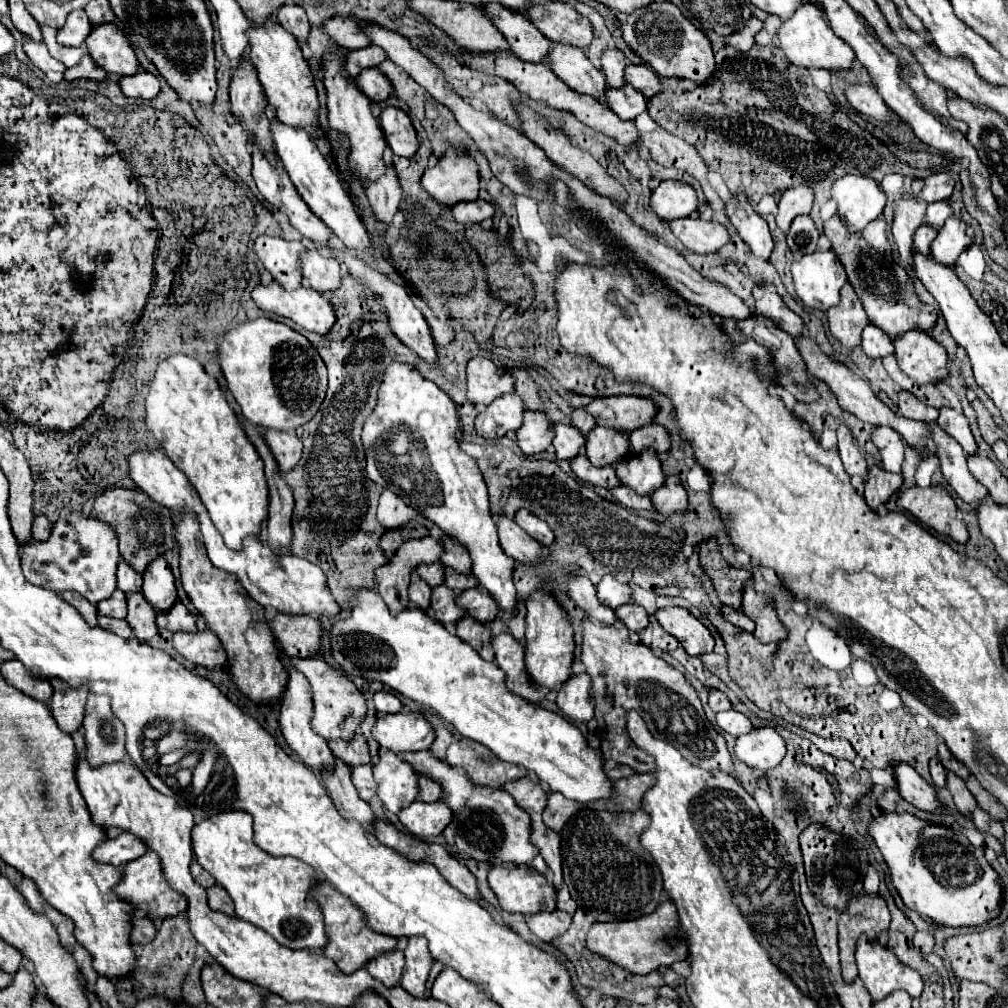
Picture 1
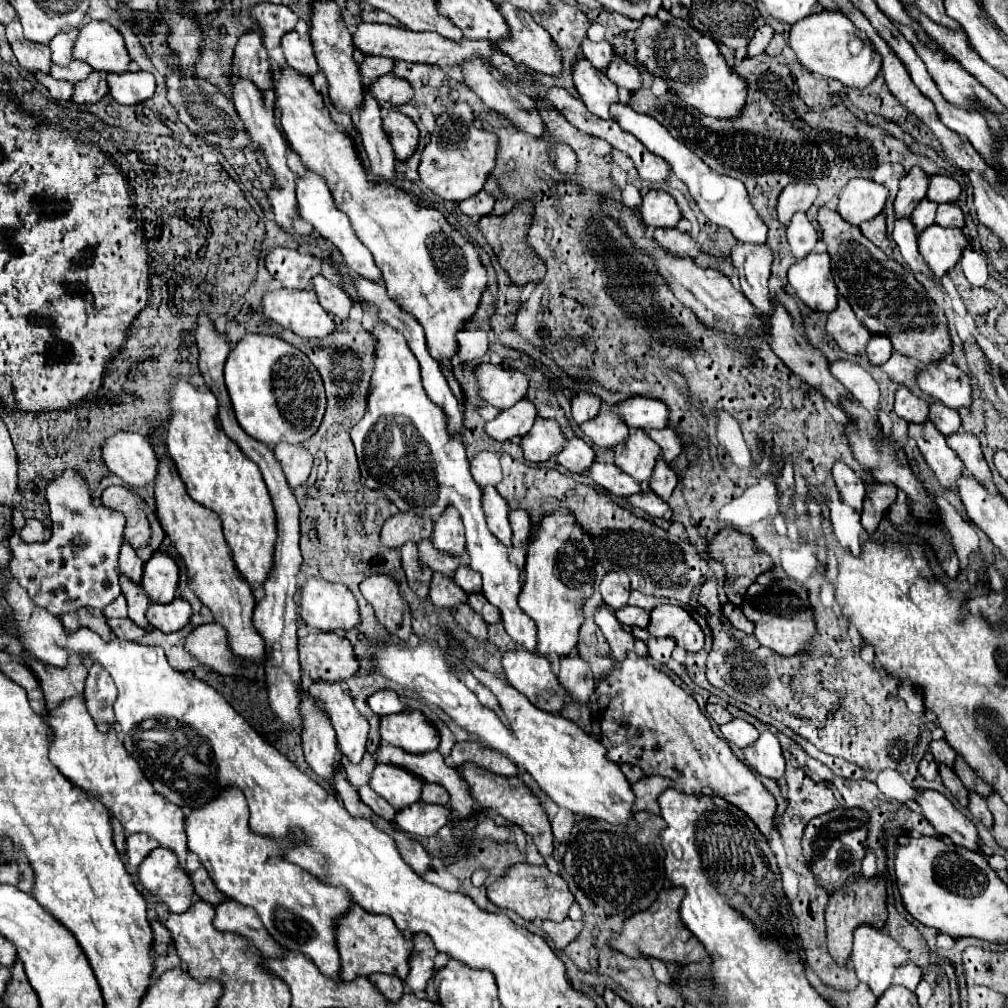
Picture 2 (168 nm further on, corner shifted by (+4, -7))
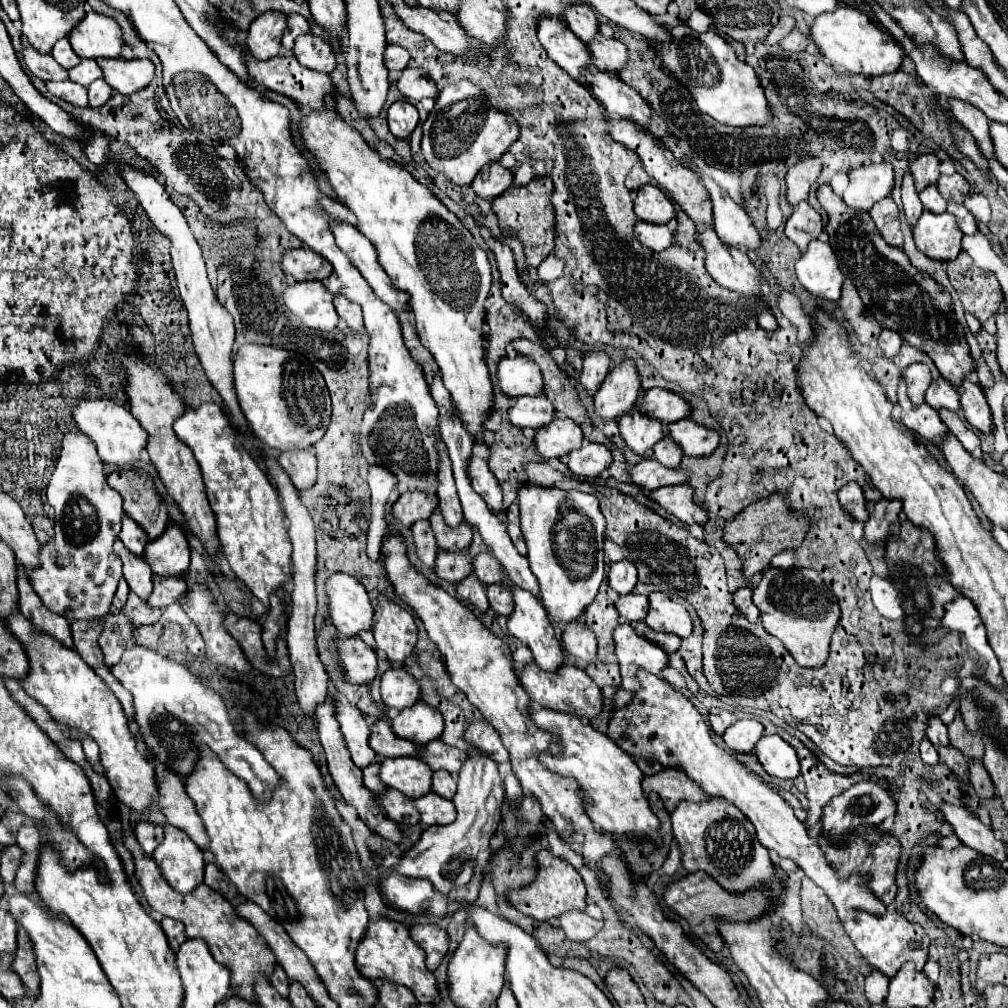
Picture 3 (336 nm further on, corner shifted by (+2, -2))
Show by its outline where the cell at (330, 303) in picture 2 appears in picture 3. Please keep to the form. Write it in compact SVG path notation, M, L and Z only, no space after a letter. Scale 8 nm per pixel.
M335 294L335 310L339 314L339 318L343 320L343 324L351 330L363 330L363 316L361 316L361 310L357 304L349 302L345 296L341 294Z

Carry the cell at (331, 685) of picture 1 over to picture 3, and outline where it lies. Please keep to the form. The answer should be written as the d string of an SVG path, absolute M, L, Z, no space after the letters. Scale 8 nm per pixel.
M337 702L337 720L341 724L355 766L363 768L371 762L377 762L377 754L369 746L369 724L363 718L363 714L351 704Z

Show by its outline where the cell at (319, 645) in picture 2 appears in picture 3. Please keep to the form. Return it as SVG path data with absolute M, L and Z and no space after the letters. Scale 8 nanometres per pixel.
M359 636L335 640L339 660L347 670L347 682L369 684L377 676L377 654Z

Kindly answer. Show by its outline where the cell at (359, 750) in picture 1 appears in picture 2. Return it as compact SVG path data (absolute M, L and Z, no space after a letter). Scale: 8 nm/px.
M365 753L365 755L363 755L363 761L361 761L359 765L353 765L349 759L343 759L341 763L343 763L343 769L345 769L345 773L347 773L347 779L351 781L353 787L365 785L365 783L369 781L369 777L371 777L373 767L377 765L375 759L371 757L371 753Z

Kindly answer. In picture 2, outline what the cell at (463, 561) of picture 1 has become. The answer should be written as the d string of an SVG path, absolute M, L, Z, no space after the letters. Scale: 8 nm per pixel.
M449 507L449 511L445 511L445 515L435 521L431 541L437 551L443 551L451 557L461 557L465 553L465 535L461 519L453 507Z

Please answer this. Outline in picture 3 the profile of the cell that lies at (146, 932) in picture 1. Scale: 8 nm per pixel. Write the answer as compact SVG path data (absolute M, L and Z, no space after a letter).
M163 918L163 922L161 922L161 928L163 928L163 932L165 932L165 936L167 936L167 942L169 942L169 946L177 952L179 950L179 946L187 940L187 934L185 934L185 926L181 924L181 922L177 922L177 920L171 920L171 918Z

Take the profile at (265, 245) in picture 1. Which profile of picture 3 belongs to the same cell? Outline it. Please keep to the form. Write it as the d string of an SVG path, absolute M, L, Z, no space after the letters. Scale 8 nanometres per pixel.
M307 246L289 250L281 266L285 274L291 274L295 280L325 280L331 276L331 264Z

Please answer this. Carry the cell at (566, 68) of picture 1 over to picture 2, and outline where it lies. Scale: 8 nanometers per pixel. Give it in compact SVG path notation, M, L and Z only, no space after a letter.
M503 3L499 11L511 29L511 39L505 43L497 43L497 49L501 49L515 63L521 63L531 71L537 71L543 75L559 75L563 71L563 57L561 57L557 43L551 39L551 35L539 23L535 23L535 19L529 13L515 9L511 3Z

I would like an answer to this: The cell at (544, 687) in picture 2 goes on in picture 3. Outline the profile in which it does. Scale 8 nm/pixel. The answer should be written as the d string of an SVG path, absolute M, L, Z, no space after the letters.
M529 664L519 674L519 678L521 678L521 684L525 686L525 690L531 694L531 700L535 704L539 704L541 708L549 708L549 710L555 710L555 712L565 712L565 714L571 714L571 716L587 718L587 720L597 718L603 710L601 688L579 668L563 666L559 672L551 674L551 672L541 670L537 664Z

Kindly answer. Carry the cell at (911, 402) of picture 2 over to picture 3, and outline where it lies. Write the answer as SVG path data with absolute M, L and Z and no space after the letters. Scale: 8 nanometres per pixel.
M911 364L905 372L905 382L907 382L907 390L909 390L909 398L913 404L923 404L923 396L925 390L931 384L931 372L927 370L927 366L923 364Z

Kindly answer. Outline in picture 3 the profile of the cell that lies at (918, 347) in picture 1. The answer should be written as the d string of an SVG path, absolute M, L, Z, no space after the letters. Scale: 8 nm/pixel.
M967 378L961 388L961 404L963 404L963 414L967 418L967 422L977 428L983 434L991 434L995 424L993 424L993 414L989 410L989 404L985 400L983 390L971 380Z

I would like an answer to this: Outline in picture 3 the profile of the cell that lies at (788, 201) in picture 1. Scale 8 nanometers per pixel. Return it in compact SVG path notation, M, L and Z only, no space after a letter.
M807 158L803 162L797 162L787 172L787 200L791 206L797 206L801 200L807 200L811 184L817 180L821 172L819 158Z

